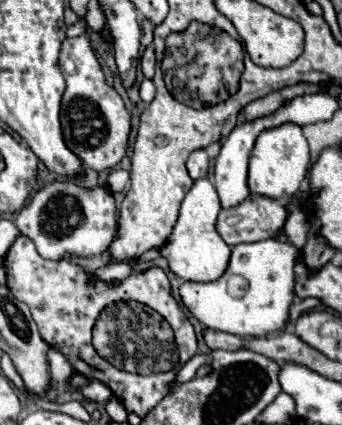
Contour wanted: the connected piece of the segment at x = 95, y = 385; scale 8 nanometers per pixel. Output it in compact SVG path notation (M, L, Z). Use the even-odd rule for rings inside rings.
M90 380L90 384L88 384L86 388L82 388L82 394L84 394L86 398L90 398L92 402L100 402L100 404L108 402L110 396L112 396L110 388L108 388L106 384L100 384L98 380Z

